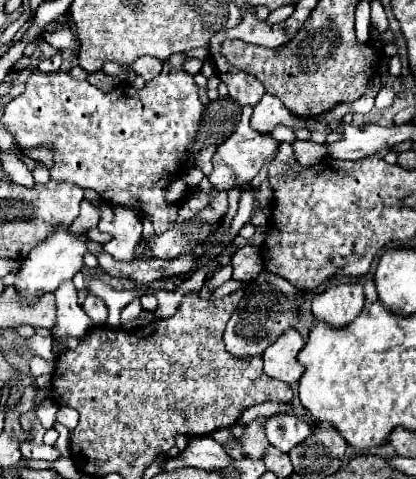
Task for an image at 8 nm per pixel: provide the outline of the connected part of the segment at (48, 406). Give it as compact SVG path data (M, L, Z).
M46 398L37 410L37 417L42 426L48 430L53 427L59 405L51 398Z

